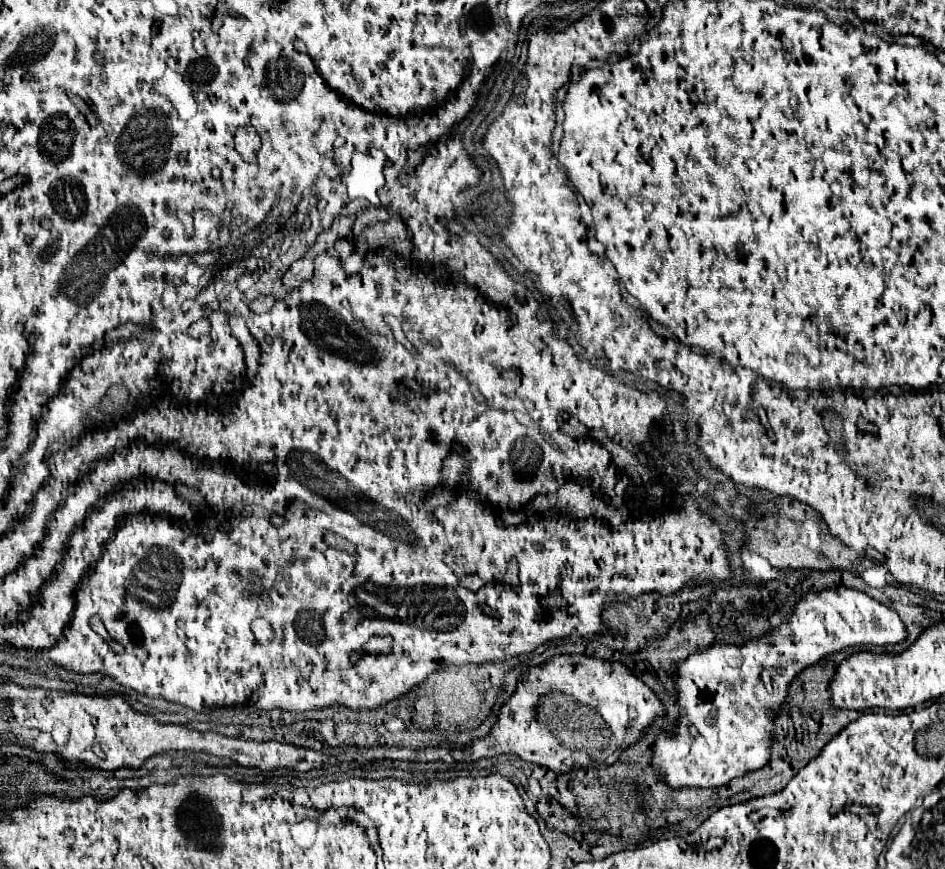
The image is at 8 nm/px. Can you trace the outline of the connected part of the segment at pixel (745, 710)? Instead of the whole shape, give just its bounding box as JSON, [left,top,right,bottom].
[654,586,908,788]

